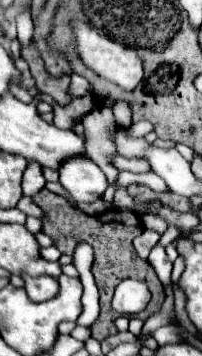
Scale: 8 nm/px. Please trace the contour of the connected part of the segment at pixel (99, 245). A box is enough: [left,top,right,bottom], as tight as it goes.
[32,188,164,340]

